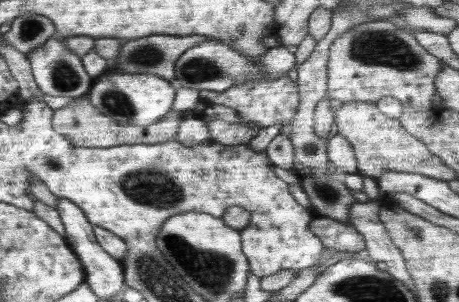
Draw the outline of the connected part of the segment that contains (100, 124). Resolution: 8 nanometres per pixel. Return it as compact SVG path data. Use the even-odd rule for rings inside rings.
M79 99L75 103L70 103L65 107L54 110L51 126L54 128L54 131L64 135L76 147L109 148L116 145L152 145L175 139L180 120L182 118L179 117L179 113L171 110L160 120L147 126L135 126L130 123L122 125L97 112L90 104L89 99Z

